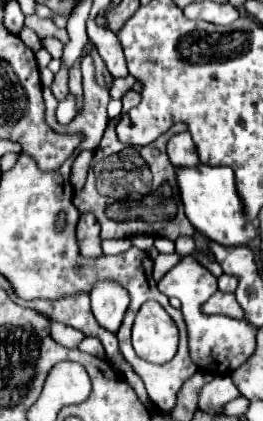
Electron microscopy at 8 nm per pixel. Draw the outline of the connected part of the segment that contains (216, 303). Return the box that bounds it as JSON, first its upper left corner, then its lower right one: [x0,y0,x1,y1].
[203,290,243,318]

